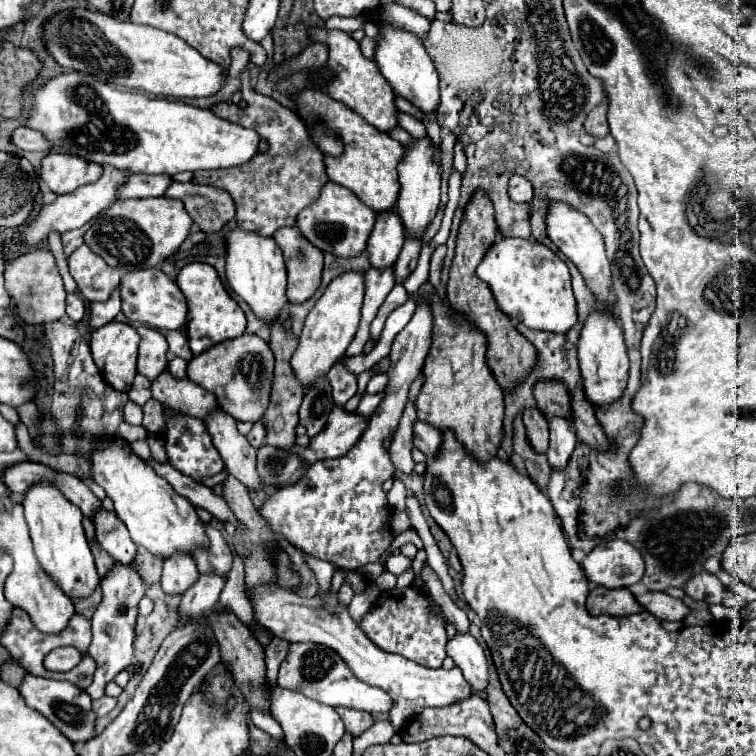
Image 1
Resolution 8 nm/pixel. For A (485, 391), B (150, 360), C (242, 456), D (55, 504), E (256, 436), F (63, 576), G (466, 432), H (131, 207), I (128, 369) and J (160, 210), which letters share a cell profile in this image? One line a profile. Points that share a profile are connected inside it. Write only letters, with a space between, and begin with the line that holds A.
A G
B
C
D F
E
H J
I

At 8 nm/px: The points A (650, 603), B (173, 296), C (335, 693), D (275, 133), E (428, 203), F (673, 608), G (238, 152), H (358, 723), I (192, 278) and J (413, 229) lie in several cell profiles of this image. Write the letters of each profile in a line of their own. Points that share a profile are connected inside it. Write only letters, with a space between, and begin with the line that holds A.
A F
B
C
D
E J
G
H
I

